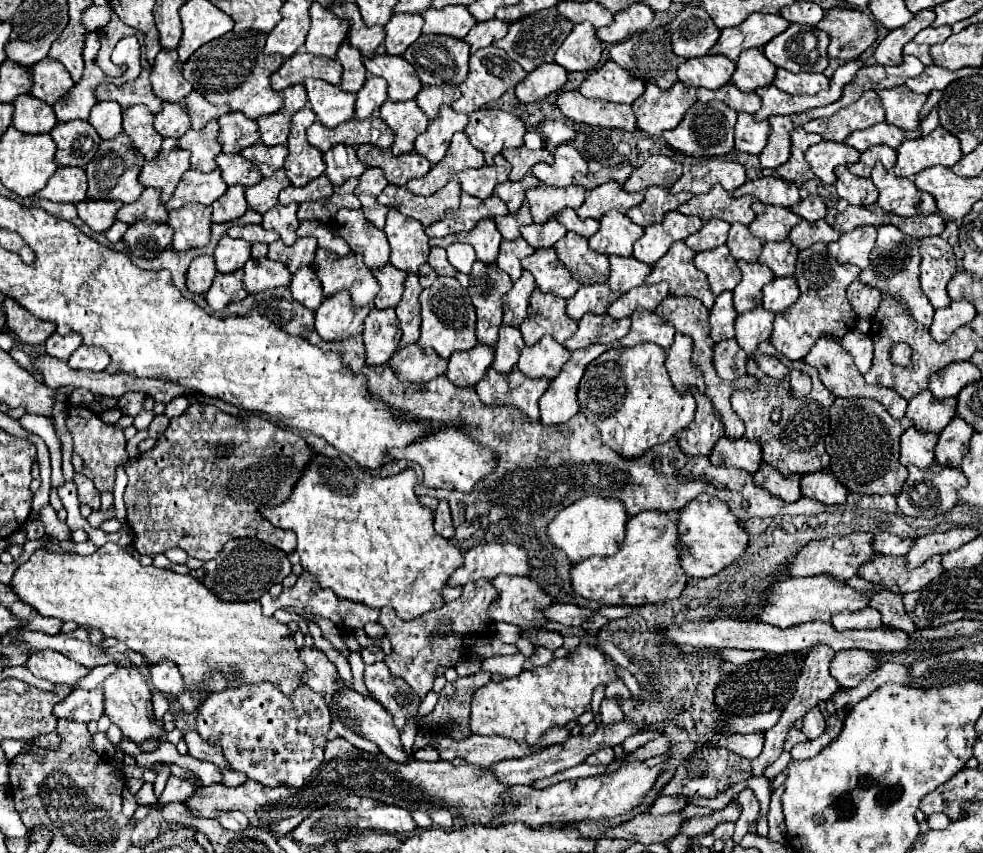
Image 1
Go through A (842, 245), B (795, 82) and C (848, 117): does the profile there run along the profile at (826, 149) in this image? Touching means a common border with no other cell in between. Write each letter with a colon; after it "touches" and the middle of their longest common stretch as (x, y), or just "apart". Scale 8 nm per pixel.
A: apart
B: apart
C: touches (833, 140)

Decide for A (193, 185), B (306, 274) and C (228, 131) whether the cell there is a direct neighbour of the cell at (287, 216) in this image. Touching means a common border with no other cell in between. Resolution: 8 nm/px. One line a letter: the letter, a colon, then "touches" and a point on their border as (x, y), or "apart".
A: apart
B: apart
C: apart

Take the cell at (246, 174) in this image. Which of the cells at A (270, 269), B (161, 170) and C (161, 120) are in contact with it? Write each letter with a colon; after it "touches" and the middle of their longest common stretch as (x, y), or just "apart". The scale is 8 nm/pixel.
A: apart
B: apart
C: apart

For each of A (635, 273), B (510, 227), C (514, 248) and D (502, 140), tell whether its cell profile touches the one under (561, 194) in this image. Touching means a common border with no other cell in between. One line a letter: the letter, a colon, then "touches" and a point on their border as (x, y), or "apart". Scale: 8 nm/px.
A: apart
B: touches (530, 211)
C: apart
D: apart

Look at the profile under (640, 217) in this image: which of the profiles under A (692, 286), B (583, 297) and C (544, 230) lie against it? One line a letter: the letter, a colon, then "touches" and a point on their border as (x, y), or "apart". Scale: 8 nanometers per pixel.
A: apart
B: apart
C: apart

